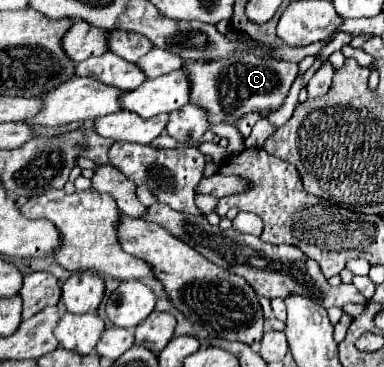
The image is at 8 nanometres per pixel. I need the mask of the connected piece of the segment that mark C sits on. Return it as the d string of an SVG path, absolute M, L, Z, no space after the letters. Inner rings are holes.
M237 52L231 58L217 58L211 62L183 62L183 70L189 78L189 102L205 108L211 124L235 124L249 112L259 112L263 108L277 110L289 94L289 88L297 76L295 62L267 60L247 52Z

